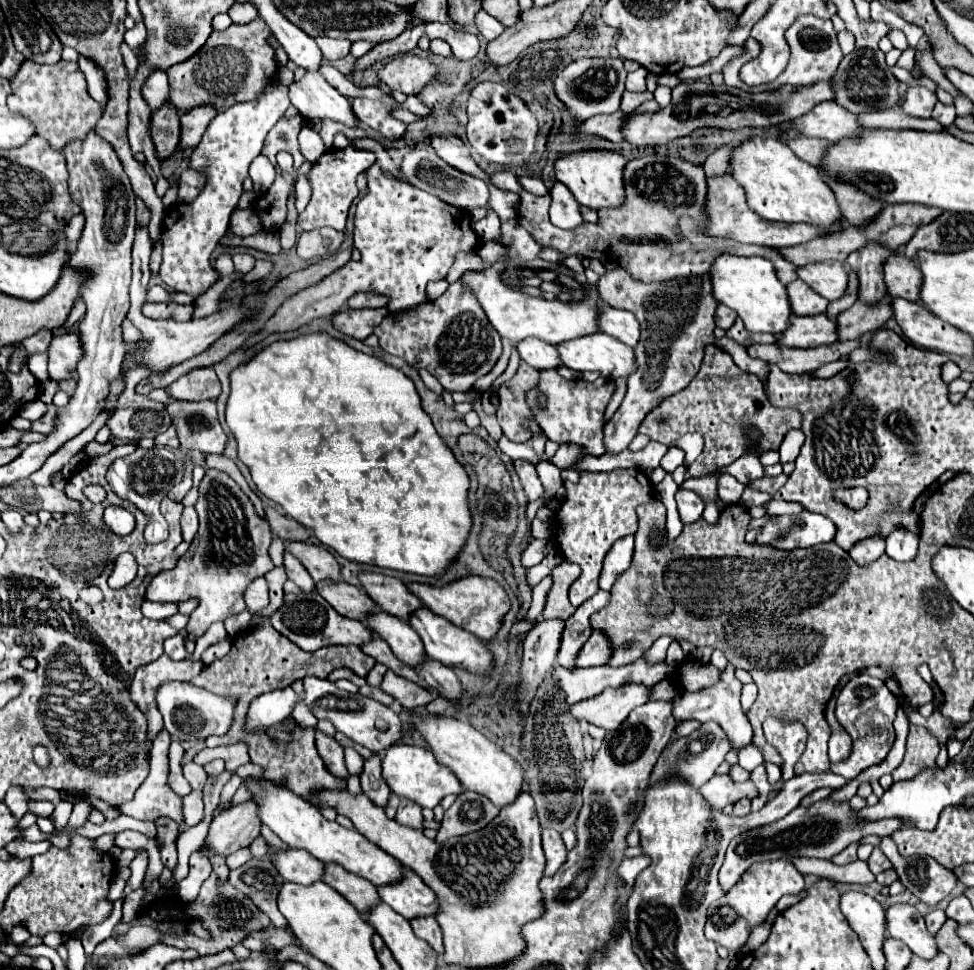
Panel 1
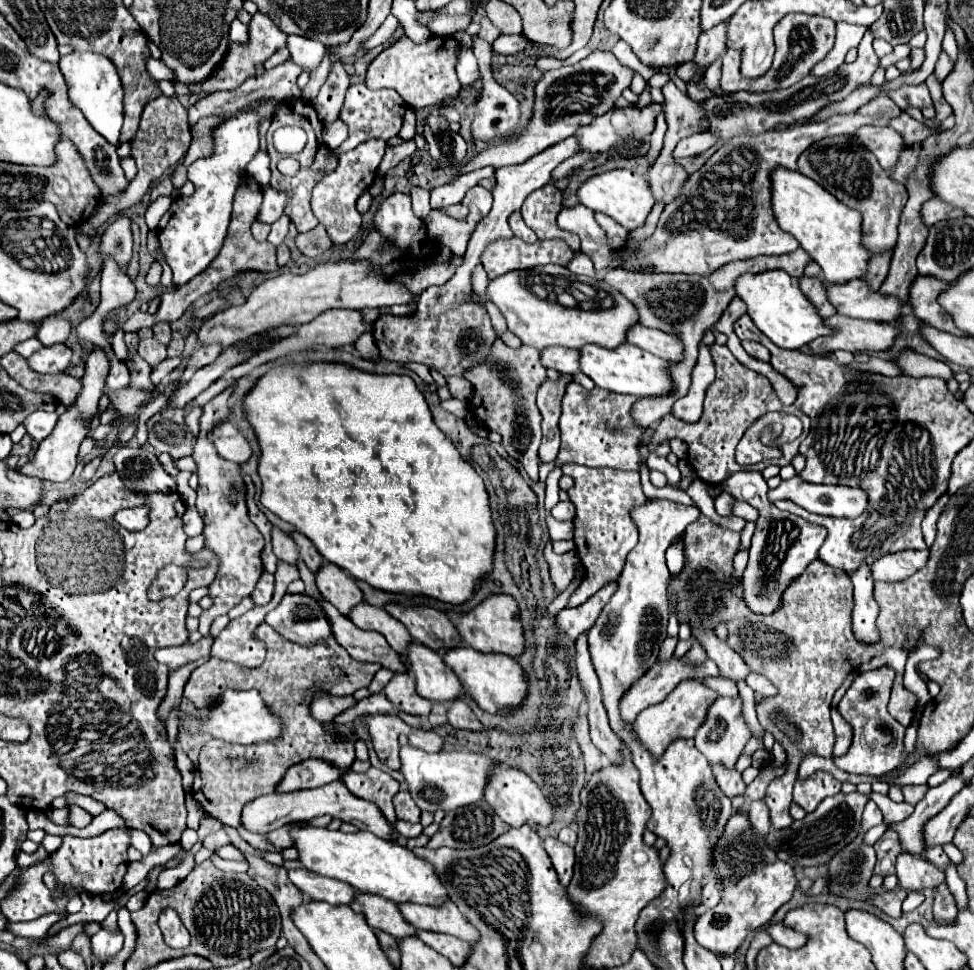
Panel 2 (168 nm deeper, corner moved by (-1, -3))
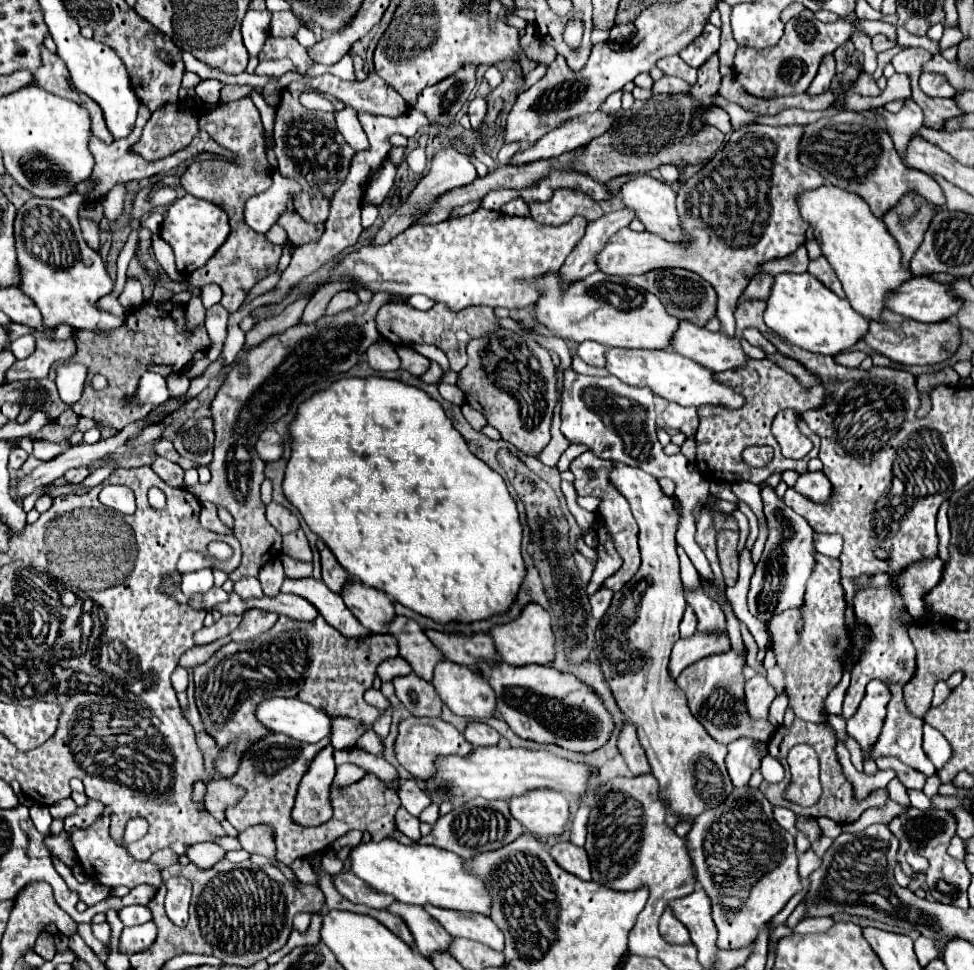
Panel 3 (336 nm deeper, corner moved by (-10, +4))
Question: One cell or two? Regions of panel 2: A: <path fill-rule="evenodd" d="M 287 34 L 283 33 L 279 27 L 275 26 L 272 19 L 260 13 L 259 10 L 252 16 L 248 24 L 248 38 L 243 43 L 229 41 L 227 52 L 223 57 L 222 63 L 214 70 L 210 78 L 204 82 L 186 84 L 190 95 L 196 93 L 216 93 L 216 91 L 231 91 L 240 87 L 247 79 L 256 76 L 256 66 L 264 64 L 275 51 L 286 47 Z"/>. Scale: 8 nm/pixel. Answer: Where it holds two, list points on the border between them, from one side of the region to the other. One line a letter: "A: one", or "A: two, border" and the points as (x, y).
A: one

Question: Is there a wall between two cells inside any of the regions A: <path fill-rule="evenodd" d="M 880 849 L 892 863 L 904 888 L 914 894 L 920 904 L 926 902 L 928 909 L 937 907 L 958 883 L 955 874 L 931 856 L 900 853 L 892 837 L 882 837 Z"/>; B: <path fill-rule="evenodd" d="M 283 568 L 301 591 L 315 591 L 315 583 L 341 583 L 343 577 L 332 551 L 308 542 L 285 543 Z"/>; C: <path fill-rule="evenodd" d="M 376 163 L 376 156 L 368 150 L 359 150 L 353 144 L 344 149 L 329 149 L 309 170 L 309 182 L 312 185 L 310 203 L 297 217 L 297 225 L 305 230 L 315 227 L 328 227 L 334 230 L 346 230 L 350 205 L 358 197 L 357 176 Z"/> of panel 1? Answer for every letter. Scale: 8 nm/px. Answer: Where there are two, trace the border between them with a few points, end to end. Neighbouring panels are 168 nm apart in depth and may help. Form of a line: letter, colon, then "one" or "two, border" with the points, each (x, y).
A: one
B: two, border (285, 549), (309, 573), (314, 583)
C: one

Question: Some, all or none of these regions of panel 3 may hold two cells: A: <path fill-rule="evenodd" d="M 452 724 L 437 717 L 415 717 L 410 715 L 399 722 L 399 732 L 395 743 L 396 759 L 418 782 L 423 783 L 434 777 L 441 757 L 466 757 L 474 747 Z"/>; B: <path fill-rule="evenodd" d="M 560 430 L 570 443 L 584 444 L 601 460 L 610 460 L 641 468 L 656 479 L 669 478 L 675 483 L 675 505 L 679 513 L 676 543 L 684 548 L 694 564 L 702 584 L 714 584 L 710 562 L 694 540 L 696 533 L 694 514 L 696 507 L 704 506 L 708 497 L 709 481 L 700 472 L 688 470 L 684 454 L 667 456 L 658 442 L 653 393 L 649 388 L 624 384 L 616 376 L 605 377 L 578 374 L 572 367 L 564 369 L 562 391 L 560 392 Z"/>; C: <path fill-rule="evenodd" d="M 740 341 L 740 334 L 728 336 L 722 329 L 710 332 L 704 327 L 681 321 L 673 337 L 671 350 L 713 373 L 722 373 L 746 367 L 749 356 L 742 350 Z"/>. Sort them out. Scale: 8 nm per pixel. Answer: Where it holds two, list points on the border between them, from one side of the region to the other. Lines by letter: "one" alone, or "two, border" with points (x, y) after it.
A: one
B: one
C: one

